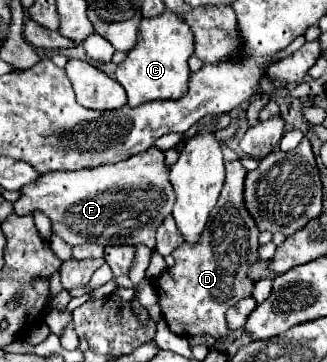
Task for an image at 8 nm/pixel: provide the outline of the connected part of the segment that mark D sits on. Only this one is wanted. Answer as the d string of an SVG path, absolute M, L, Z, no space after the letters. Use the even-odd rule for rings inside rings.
M240 160L226 164L226 182L200 242L196 246L176 248L176 264L162 272L160 278L152 280L160 296L162 316L168 328L178 336L212 334L218 342L224 340L230 334L224 318L226 310L252 294L254 282L246 276L246 272L258 260L260 232L242 202L244 176L246 170Z

